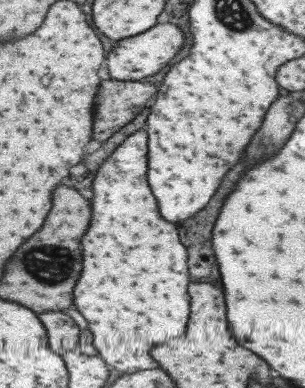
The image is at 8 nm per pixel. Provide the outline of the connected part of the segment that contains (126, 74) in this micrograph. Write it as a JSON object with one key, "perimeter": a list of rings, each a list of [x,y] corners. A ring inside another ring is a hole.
{"perimeter":[[[174,23],[158,24],[146,33],[122,39],[114,47],[114,51],[108,55],[110,75],[114,75],[114,79],[122,79],[122,81],[128,82],[152,77],[152,75],[160,73],[164,67],[168,67],[178,57],[178,53],[184,49],[184,43],[186,43],[184,29],[174,25]]]}

